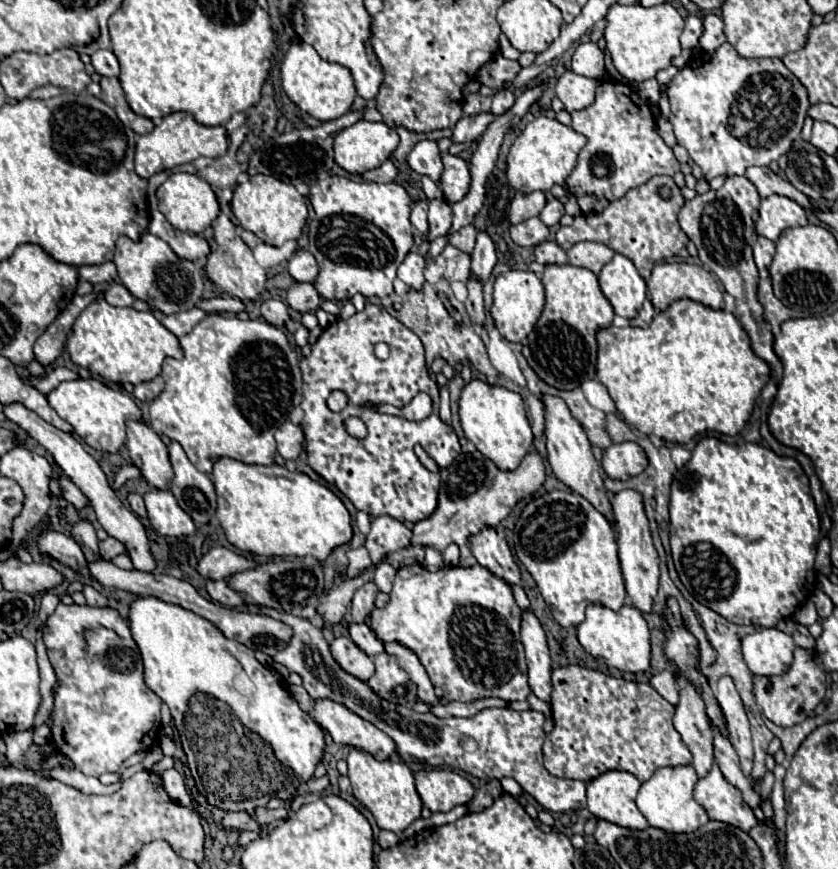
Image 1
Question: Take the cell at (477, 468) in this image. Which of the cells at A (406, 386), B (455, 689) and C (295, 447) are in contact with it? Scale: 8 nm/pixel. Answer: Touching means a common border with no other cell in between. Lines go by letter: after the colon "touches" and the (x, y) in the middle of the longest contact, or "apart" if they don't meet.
A: touches (437, 500)
B: touches (467, 567)
C: apart

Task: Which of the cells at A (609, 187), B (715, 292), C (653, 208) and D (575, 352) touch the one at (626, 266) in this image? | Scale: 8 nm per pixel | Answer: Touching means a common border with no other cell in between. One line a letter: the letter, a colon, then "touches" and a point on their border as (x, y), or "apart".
A: apart
B: touches (646, 289)
C: touches (632, 263)
D: touches (604, 295)

